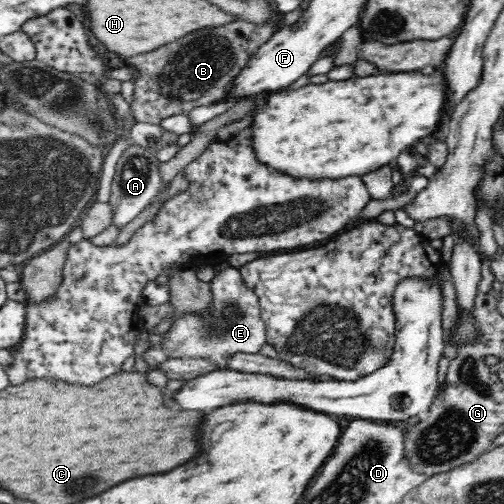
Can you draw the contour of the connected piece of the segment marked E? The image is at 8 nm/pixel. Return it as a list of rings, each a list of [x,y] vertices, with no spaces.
[[[227,266],[224,271],[211,272],[207,277],[211,288],[212,300],[206,311],[200,314],[178,313],[171,326],[161,334],[160,348],[165,352],[166,358],[203,358],[213,364],[214,371],[228,370],[230,358],[234,354],[260,353],[266,342],[266,325],[261,317],[260,299],[242,279],[240,271],[232,266]]]

